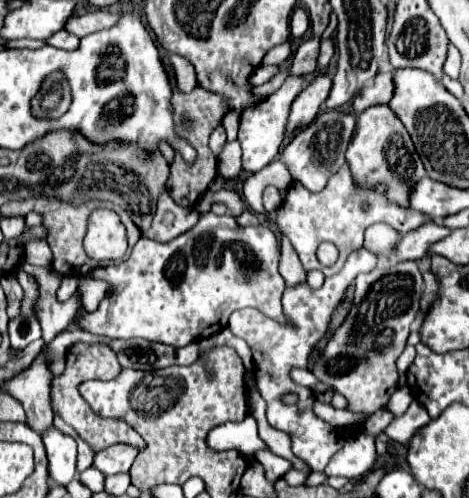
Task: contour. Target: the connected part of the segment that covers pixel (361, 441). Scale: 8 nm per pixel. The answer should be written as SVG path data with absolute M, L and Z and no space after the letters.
M362 432L346 438L342 450L332 456L332 462L324 472L328 476L344 476L350 480L364 476L364 472L368 472L376 462L374 440L374 436L366 436Z

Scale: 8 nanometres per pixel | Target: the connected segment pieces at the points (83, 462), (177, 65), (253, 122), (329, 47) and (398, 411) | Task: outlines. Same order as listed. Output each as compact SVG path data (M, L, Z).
M80 436L76 438L76 442L78 442L78 472L84 472L86 468L92 466L96 452L94 452L94 448L88 446Z
M170 54L170 64L172 64L174 74L176 74L178 90L180 92L192 92L196 88L196 74L194 74L192 64L186 58L176 56L176 54Z
M288 76L286 82L274 94L264 98L252 110L246 110L244 114L240 114L237 139L242 149L242 162L244 162L242 168L246 172L258 172L260 168L264 168L266 164L270 164L274 160L274 156L278 154L280 144L284 140L284 132L286 132L286 124L288 124L288 114L290 114L290 104L302 92L302 88L306 84L308 82L306 82L304 76Z
M326 38L326 40L322 40L322 44L320 44L318 70L324 70L324 68L330 64L332 56L334 56L334 42L332 42L332 38Z
M398 386L396 392L392 394L392 398L388 401L386 408L390 410L395 417L402 416L412 402L412 394L408 390L408 386Z

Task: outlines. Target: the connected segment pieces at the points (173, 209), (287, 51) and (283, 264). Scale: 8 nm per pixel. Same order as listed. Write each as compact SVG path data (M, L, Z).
M162 192L158 196L152 226L146 232L142 232L142 236L150 238L150 240L156 240L156 242L170 242L172 238L190 230L196 224L196 218L198 218L196 208L188 210L188 208L176 206L170 200L170 196L166 192Z
M284 42L266 54L262 64L284 64L290 56L292 56L292 46L290 46L290 42Z
M288 238L280 240L280 274L286 280L286 286L306 280L306 272L302 270L300 258L292 248L292 244L288 242Z

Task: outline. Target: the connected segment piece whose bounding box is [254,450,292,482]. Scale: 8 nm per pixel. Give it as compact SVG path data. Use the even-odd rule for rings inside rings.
M258 450L254 454L254 458L268 470L268 478L272 478L272 482L276 482L278 478L282 478L292 468L292 464L288 460L272 454L270 450Z

